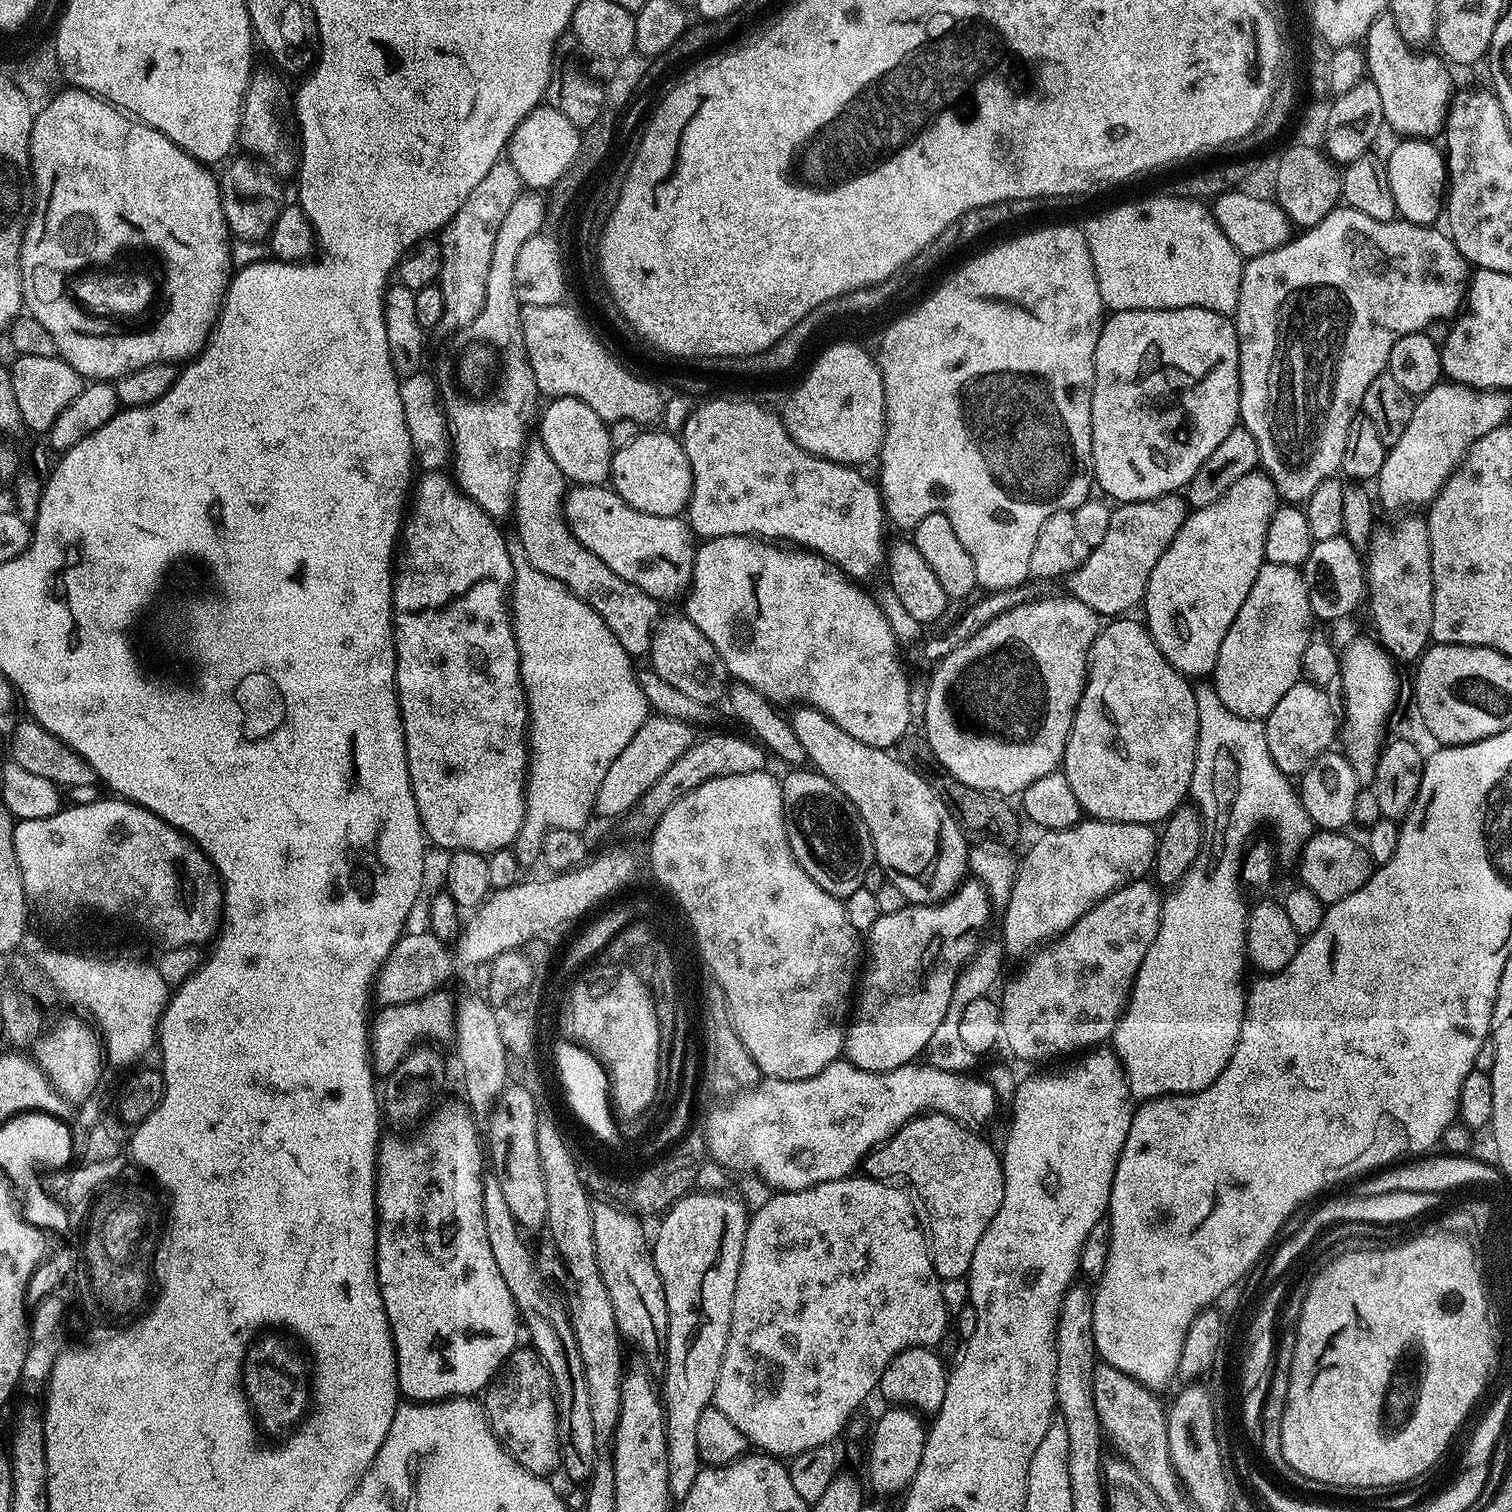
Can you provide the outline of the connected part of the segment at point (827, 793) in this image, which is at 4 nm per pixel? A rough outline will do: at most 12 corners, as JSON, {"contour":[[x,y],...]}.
{"contour":[[815,770],[780,789],[790,850],[830,895],[863,888],[862,814]]}

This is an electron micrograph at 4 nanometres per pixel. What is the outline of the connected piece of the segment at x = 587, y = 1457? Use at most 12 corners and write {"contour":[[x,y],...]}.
{"contour":[[495,1178],[482,1218],[531,1347],[550,1370],[560,1464],[596,1468],[590,1390],[564,1297]]}

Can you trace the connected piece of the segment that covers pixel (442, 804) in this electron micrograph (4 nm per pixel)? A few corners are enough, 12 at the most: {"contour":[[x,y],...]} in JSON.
{"contour":[[414,488],[396,693],[425,837],[524,821],[528,697],[497,521]]}

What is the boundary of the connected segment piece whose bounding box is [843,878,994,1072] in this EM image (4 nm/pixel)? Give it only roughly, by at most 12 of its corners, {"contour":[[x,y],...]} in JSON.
{"contour":[[968,878],[881,915],[843,1055],[925,1051],[994,905]]}

